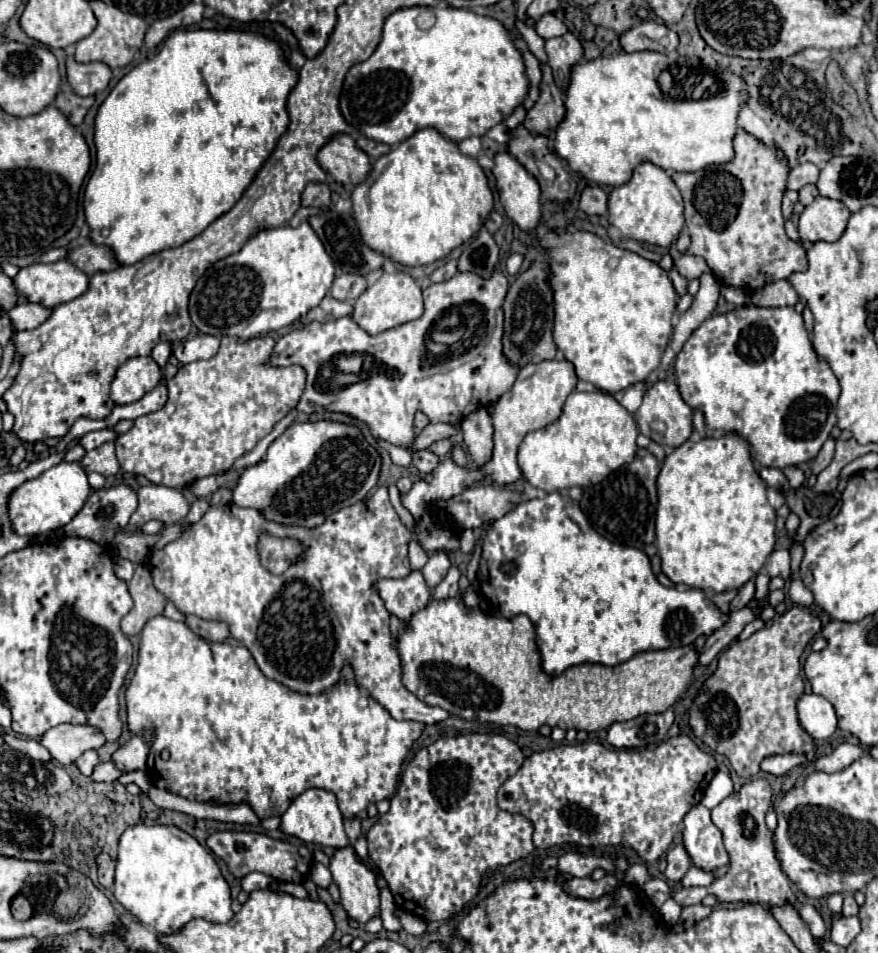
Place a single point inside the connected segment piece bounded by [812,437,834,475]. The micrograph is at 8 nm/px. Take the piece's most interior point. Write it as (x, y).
(826, 453)

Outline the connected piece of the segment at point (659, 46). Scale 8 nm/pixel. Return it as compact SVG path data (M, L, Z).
M642 21L640 25L628 29L620 37L620 45L624 51L658 51L672 53L678 47L678 35L656 21Z

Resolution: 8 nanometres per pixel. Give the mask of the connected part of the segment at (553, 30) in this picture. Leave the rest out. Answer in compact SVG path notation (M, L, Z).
M546 13L546 15L542 15L542 17L536 21L536 33L538 33L542 39L560 37L560 35L564 35L566 31L568 31L566 25L564 25L558 17L554 17L552 13Z

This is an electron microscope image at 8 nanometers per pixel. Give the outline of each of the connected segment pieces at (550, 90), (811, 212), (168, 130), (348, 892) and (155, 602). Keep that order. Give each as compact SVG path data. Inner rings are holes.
M542 63L540 69L542 69L540 97L528 111L526 121L530 121L530 129L534 129L534 133L548 135L548 131L554 129L564 117L564 93L556 87L550 67Z
M816 197L800 215L798 233L802 241L836 241L846 229L850 211L842 201Z
M178 29L170 33L160 53L154 59L144 61L136 65L130 73L126 73L116 83L116 87L110 91L110 95L104 99L104 103L96 113L96 121L94 121L96 165L84 189L84 215L90 227L90 239L96 245L110 247L118 263L132 265L162 249L180 247L192 237L196 237L198 233L202 233L222 213L230 211L236 205L236 201L246 191L246 185L250 185L258 169L264 165L266 157L270 157L270 153L274 151L274 145L278 143L280 135L286 131L290 123L286 113L286 99L290 89L296 85L296 81L298 81L298 73L284 61L278 43L262 35L244 33L244 31L208 31L208 29L198 29L198 31Z
M346 819L344 821L344 831L346 831L346 837L348 837L348 845L342 847L342 849L336 849L336 853L330 857L328 869L332 871L334 883L340 889L340 903L346 909L346 913L352 919L356 919L358 923L366 923L370 917L380 913L380 893L378 893L378 887L376 887L374 873L364 863L358 861L356 851L354 851L354 843L362 835L360 821L358 819Z
M136 565L134 577L128 581L128 591L134 599L134 607L128 615L122 617L122 631L130 635L138 635L142 631L142 625L156 615L162 615L166 597L156 591L150 571L144 565Z

